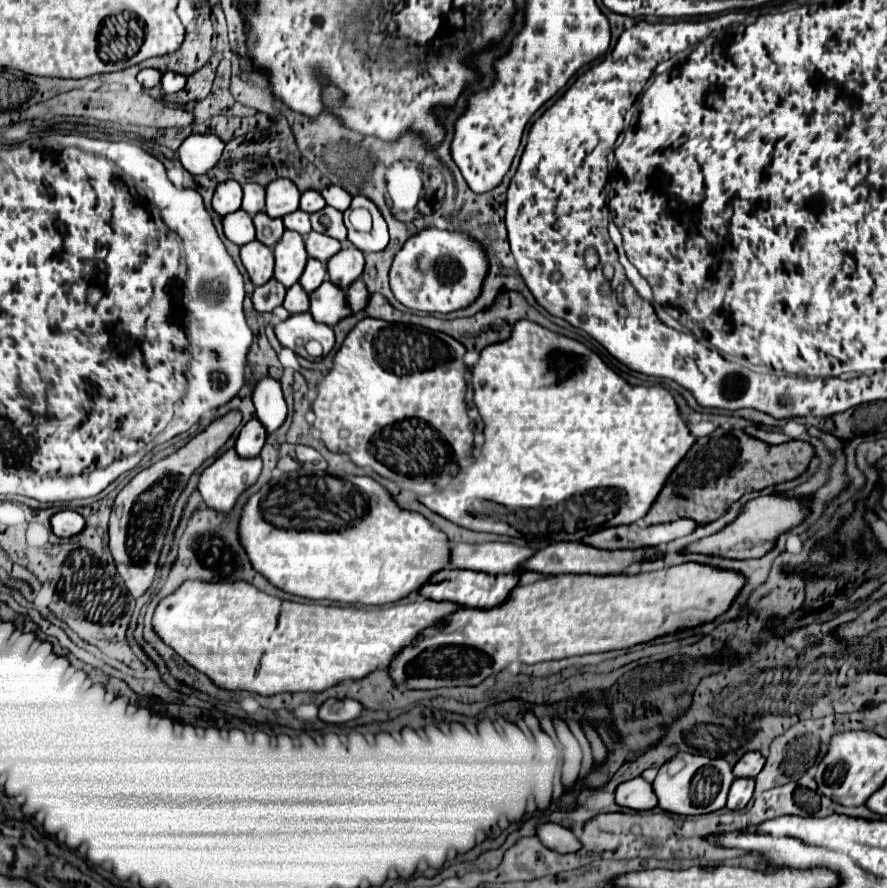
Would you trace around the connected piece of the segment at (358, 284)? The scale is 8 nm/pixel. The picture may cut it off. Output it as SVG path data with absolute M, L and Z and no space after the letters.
M358 278L350 288L348 288L348 304L352 306L354 312L360 312L368 306L368 300L370 300L370 292L364 284L362 278Z

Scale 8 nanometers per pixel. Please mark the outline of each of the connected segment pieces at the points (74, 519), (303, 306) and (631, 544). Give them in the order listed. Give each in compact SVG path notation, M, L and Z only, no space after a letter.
M60 510L50 518L52 530L60 538L70 538L84 530L84 518L74 510Z
M294 284L294 286L286 292L284 308L286 308L290 314L308 312L308 308L310 308L310 300L308 300L308 294L304 292L304 288L302 288L300 284Z
M682 518L668 524L656 524L656 526L644 526L644 524L626 524L616 528L604 528L596 534L586 536L582 542L594 548L602 550L636 550L636 548L654 548L668 544L670 540L676 540L680 536L690 534L696 528L696 522L690 518Z

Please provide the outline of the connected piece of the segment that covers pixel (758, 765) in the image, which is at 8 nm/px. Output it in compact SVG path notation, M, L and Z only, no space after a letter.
M748 752L740 762L734 766L734 776L736 778L756 778L760 770L764 768L764 756L760 752Z

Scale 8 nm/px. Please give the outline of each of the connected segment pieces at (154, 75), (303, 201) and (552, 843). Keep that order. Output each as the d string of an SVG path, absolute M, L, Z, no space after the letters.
M144 68L144 70L140 70L140 74L138 74L138 82L140 82L144 88L154 88L156 84L160 84L160 78L162 78L162 74L160 74L156 68Z
M306 190L302 194L302 198L300 198L300 210L308 212L308 214L320 212L324 206L326 206L326 202L324 202L324 198L316 190Z
M540 824L538 826L538 838L542 840L544 846L548 846L550 850L556 850L560 854L568 854L568 852L578 852L582 848L582 842L564 826L560 824Z

